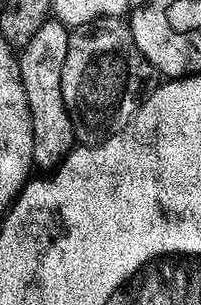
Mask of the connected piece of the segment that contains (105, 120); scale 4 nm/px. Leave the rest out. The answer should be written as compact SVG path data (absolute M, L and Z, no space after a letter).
M100 17L92 25L86 25L80 31L74 32L69 41L69 51L67 53L67 63L63 63L63 103L67 103L67 111L73 120L73 130L77 136L77 141L82 145L101 145L107 139L111 139L115 135L119 135L119 131L123 131L136 117L140 111L146 97L149 96L154 88L155 70L149 60L143 55L143 51L139 47L135 47L135 39L131 35L128 24L119 17Z

